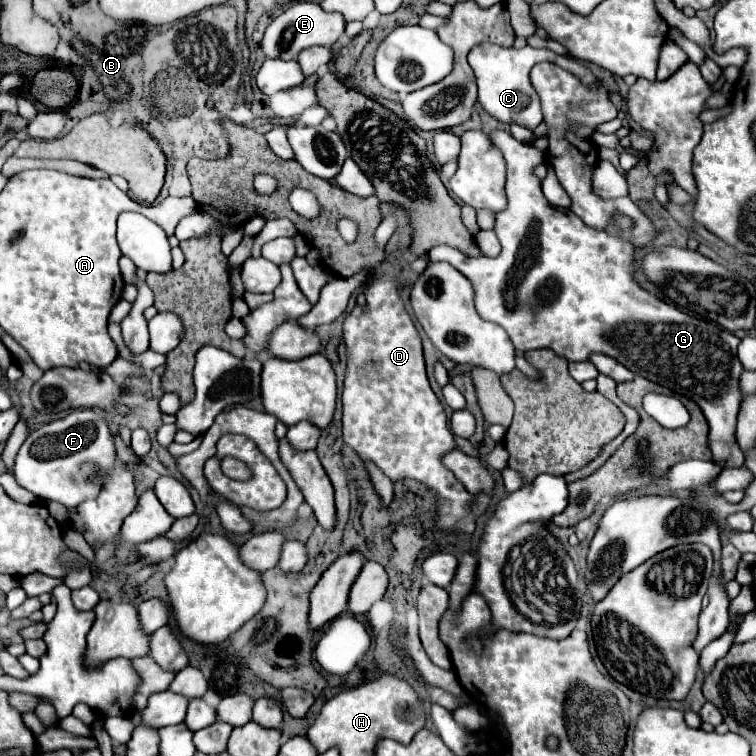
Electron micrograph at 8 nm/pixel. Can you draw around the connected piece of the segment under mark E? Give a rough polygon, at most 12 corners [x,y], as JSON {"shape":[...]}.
{"shape":[[295,2],[267,26],[267,58],[293,60],[303,48],[333,46],[341,14]]}

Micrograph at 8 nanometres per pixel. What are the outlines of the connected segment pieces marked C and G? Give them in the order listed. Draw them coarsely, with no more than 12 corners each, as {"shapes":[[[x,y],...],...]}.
{"shapes":[[[489,42],[469,52],[481,106],[497,120],[533,130],[539,96],[529,82],[537,62],[553,62],[585,84],[573,58]],[[507,164],[497,258],[435,246],[515,350],[603,352],[691,398],[741,466],[739,338],[633,280],[633,244]]]}

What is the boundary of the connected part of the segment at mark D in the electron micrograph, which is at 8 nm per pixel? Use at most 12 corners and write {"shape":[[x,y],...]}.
{"shape":[[397,266],[343,324],[343,442],[439,496],[475,530],[473,494],[427,380]]}

